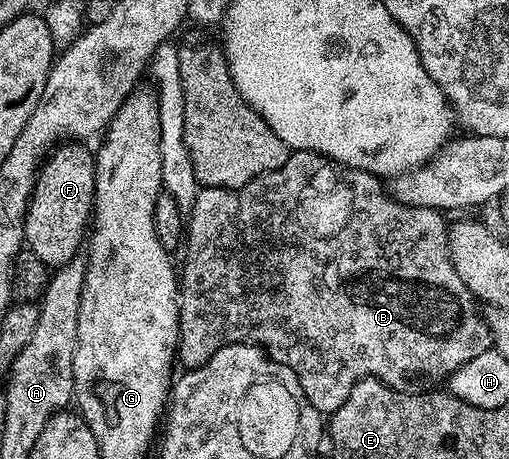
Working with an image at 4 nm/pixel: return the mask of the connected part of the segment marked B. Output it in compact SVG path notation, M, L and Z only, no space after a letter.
M291 151L288 161L283 167L275 171L266 171L263 175L256 176L252 181L248 181L248 185L243 187L202 187L198 192L198 196L194 198L193 209L188 212L188 240L184 245L184 251L186 247L186 265L183 269L181 266L180 269L177 362L186 369L199 367L209 361L212 353L216 353L221 347L227 347L230 343L253 343L255 347L261 347L271 359L288 365L288 369L292 369L292 373L296 373L296 377L300 381L308 401L318 412L332 413L336 409L340 409L340 405L344 405L344 401L348 401L348 393L352 393L352 389L361 379L379 379L381 383L386 384L387 387L395 387L397 391L413 388L413 383L430 383L426 385L434 385L437 384L434 383L437 379L442 379L442 381L449 380L451 373L456 369L460 369L468 361L472 361L472 357L480 357L480 353L491 350L492 336L490 334L489 322L484 318L484 315L478 312L479 304L476 302L474 294L468 289L468 285L464 285L460 273L456 273L456 269L452 265L447 216L443 212L436 210L435 207L413 207L407 203L402 203L399 199L394 198L393 194L388 193L387 188L385 191L382 188L382 183L383 180L377 175L370 175L366 171L346 167L343 163L338 163L335 159L318 155L314 151Z

